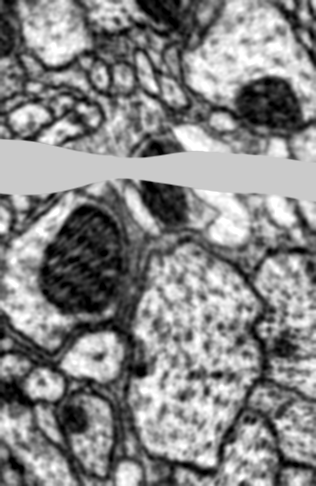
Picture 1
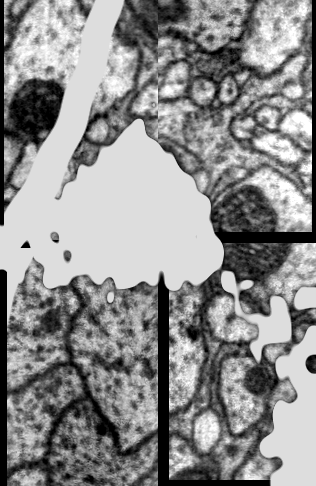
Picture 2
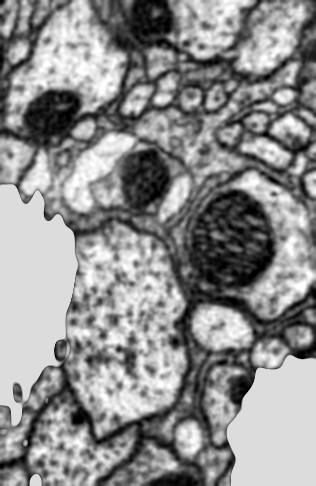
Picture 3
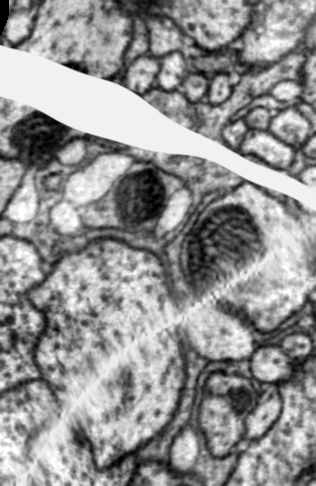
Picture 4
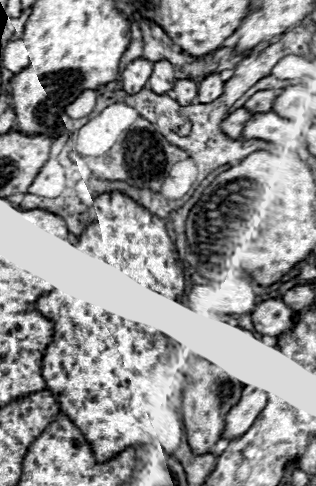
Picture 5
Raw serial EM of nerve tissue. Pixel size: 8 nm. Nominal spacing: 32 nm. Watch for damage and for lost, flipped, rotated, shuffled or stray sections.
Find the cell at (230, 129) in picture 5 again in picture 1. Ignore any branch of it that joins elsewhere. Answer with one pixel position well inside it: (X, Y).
(91, 116)

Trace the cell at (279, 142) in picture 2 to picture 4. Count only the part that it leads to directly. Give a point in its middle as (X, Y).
(270, 150)

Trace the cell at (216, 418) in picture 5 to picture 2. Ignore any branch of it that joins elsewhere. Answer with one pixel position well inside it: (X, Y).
(244, 386)

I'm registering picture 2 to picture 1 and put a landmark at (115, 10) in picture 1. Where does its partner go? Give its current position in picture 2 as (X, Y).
(210, 27)

